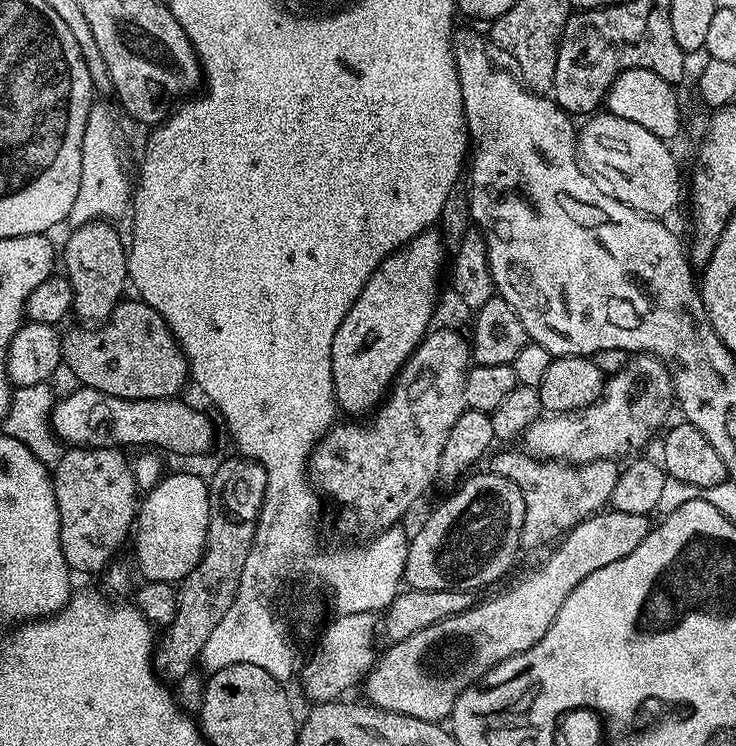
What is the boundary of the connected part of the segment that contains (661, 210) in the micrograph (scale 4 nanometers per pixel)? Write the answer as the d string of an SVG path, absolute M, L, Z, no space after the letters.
M607 110L589 115L585 120L588 121L579 125L576 137L578 156L583 167L595 177L600 187L609 192L615 200L621 200L634 211L643 212L646 216L664 218L667 217L667 212L674 211L680 200L680 168L676 165L675 154L668 149L671 147L654 134L650 134L650 130L637 126L626 118L618 118Z

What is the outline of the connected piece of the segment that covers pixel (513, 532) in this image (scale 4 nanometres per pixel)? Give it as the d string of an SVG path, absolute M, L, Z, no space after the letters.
M490 470L469 475L464 485L449 500L444 500L428 516L428 521L417 530L408 542L403 583L418 590L462 590L476 592L508 572L516 560L516 551L521 551L520 531L526 514L526 502L522 502L522 490L506 478Z

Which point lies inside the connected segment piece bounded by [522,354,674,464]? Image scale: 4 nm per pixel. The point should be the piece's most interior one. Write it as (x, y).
(634, 404)

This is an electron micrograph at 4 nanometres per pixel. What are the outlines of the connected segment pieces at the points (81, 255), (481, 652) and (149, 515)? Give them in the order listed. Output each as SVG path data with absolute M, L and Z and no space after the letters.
M91 220L82 226L72 228L69 231L68 241L62 248L63 271L66 273L70 286L72 287L72 312L77 316L77 321L88 326L96 326L111 317L113 310L125 295L124 284L129 283L128 278L128 249L126 240L116 233L117 225L106 220Z
M601 510L595 516L582 521L581 524L575 524L551 549L553 552L533 572L526 573L517 584L510 585L505 592L500 592L489 600L481 599L470 610L462 614L454 614L442 622L434 622L434 626L426 626L418 630L418 634L410 634L410 638L395 641L385 652L383 649L372 671L368 673L362 684L362 689L364 688L365 694L368 695L365 696L367 703L387 712L397 712L410 718L447 721L454 710L454 702L458 702L458 698L469 686L483 681L498 662L530 650L530 646L534 646L544 637L546 630L550 630L554 618L558 618L558 610L562 610L562 602L570 598L578 582L594 574L594 570L602 570L602 566L610 566L610 562L618 562L626 558L630 550L637 548L649 534L650 523L648 522L650 522L648 516Z
M192 472L165 475L153 488L147 489L145 496L148 497L139 501L134 521L136 564L145 581L175 585L194 570L204 553L210 514L205 477L195 476Z

